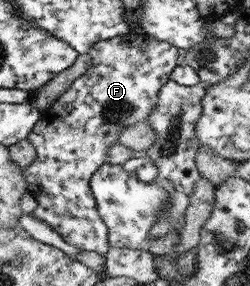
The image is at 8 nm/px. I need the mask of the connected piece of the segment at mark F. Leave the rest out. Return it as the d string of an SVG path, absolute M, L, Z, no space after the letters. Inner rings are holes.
M131 31L112 39L96 42L89 49L92 65L75 79L58 99L40 114L27 140L35 147L36 159L23 168L27 191L36 199L38 206L33 213L40 221L54 228L66 243L84 251L97 251L105 256L111 248L108 228L96 207L90 189L92 174L106 163L107 151L118 143L121 133L141 121L146 121L157 102L159 91L170 80L172 70L178 65L178 48L167 41L160 41L146 33Z

